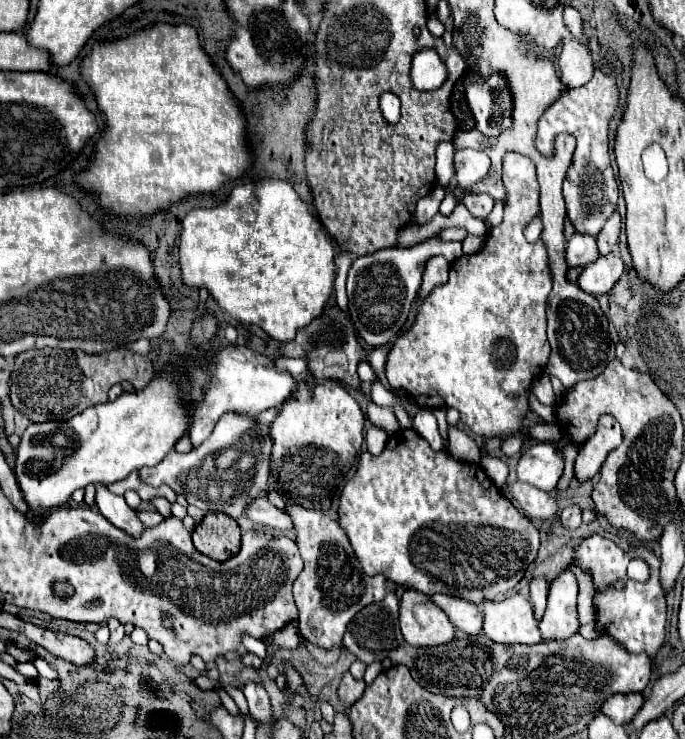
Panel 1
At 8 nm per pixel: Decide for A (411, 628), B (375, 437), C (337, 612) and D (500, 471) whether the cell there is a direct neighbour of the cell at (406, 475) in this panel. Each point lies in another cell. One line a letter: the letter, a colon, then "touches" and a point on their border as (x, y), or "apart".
A: touches (419, 591)
B: touches (381, 451)
C: touches (357, 559)
D: touches (489, 476)

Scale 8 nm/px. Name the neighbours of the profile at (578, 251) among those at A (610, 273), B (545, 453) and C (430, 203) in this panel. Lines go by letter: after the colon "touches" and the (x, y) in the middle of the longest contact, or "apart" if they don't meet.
A: touches (592, 262)
B: apart
C: apart

